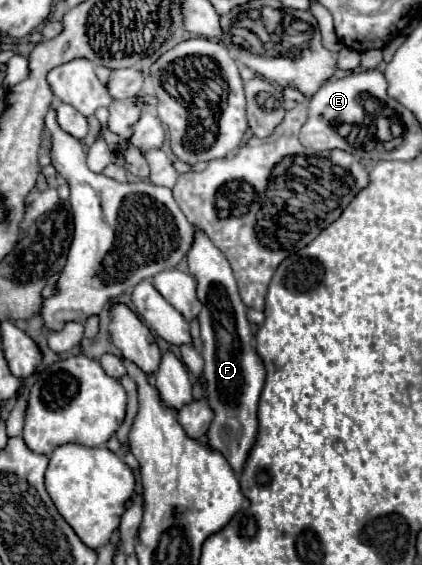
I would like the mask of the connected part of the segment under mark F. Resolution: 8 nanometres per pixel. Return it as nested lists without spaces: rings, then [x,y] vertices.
[[[197,231],[195,243],[187,255],[189,271],[197,279],[197,299],[201,301],[199,323],[201,323],[201,341],[203,341],[203,377],[205,377],[205,397],[215,413],[211,427],[207,431],[207,445],[223,457],[235,473],[241,473],[251,445],[255,443],[259,421],[257,421],[257,401],[265,383],[265,369],[259,353],[253,347],[251,325],[245,317],[247,307],[243,305],[233,271],[225,255],[201,233]]]

